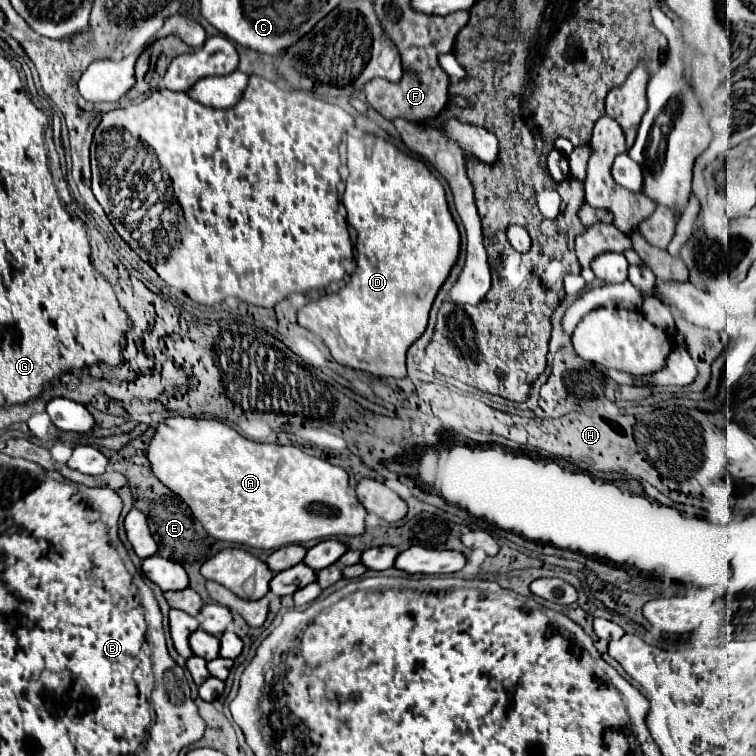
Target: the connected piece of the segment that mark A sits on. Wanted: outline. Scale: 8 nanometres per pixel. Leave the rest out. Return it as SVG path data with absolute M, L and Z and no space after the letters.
M169 417L159 421L155 435L151 437L147 449L147 459L151 465L153 475L165 485L169 487L173 493L177 493L193 511L193 517L203 525L203 529L207 531L207 535L219 539L219 541L229 541L229 543L237 543L237 545L245 545L245 547L253 547L253 549L281 549L285 545L301 545L307 543L311 539L329 539L329 537L339 537L339 535L361 535L365 531L365 507L361 507L361 503L357 501L355 493L349 489L349 479L347 473L341 467L335 467L323 459L305 455L301 449L297 449L295 445L267 445L267 443L255 443L251 439L245 439L243 435L239 435L233 427L215 421L215 419L195 419L195 417Z

